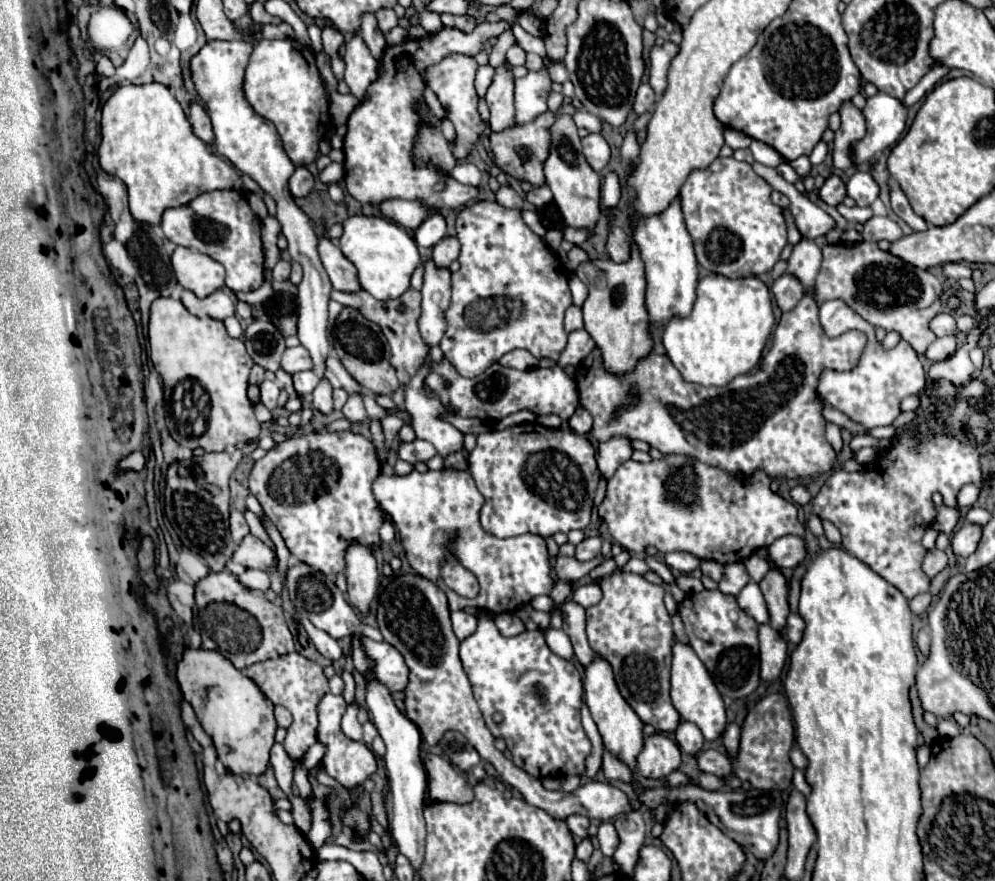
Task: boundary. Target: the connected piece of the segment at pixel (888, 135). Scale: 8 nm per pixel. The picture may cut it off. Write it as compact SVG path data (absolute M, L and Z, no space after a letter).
M877 93L875 97L867 97L863 115L867 119L867 133L851 145L849 157L853 165L871 161L877 153L895 145L905 129L907 107L887 93Z

